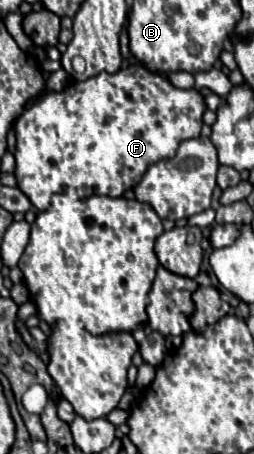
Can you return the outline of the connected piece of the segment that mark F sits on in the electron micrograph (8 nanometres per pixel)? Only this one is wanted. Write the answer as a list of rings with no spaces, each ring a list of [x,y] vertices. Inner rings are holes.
[[[128,65],[124,69],[120,69],[118,73],[98,73],[96,77],[90,77],[82,83],[72,83],[68,85],[64,91],[48,91],[44,97],[40,97],[30,109],[26,109],[18,123],[16,123],[16,179],[18,179],[18,187],[32,199],[34,207],[44,211],[44,205],[50,203],[50,195],[54,193],[64,193],[64,195],[78,195],[78,197],[90,197],[90,195],[110,195],[110,197],[120,197],[126,189],[132,189],[146,173],[146,169],[156,163],[156,161],[162,161],[162,159],[168,159],[168,157],[174,157],[176,155],[176,149],[178,145],[184,141],[184,139],[192,139],[192,137],[198,137],[200,135],[200,129],[202,129],[202,115],[206,111],[206,103],[204,103],[204,97],[202,93],[198,93],[196,89],[178,89],[174,87],[166,75],[158,75],[158,73],[152,73],[148,69],[144,69],[142,65]]]

